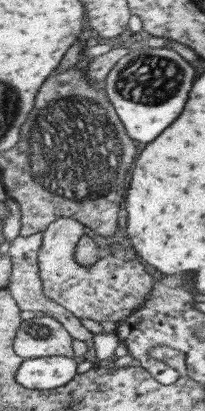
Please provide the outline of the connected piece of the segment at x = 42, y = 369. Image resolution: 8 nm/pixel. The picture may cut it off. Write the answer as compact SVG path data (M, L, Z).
M49 356L24 359L17 371L19 384L33 391L54 391L72 382L79 363L75 357Z

